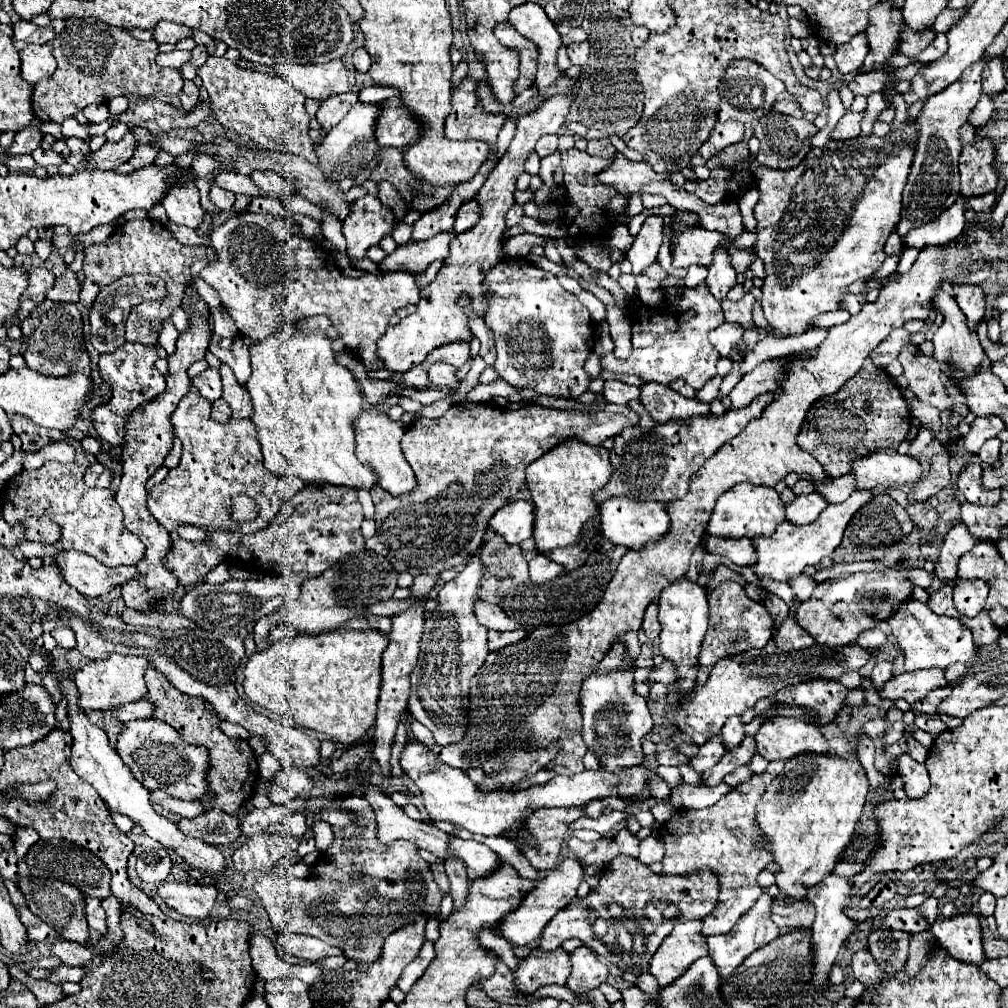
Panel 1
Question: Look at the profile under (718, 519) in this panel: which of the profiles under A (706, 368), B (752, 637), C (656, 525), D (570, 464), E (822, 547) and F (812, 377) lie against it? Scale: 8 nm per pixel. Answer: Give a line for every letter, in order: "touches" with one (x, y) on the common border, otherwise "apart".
A: apart
B: apart
C: apart
D: apart
E: touches (769, 534)
F: touches (728, 491)

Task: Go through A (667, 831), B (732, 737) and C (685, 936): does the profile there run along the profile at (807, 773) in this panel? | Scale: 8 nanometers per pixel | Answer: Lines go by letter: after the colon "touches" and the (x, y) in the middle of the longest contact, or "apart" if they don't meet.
A: touches (757, 804)
B: apart
C: apart

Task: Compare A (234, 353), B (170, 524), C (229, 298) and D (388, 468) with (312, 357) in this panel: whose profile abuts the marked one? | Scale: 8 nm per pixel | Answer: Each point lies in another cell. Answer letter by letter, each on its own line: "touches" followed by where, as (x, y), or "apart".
A: touches (250, 363)
B: touches (262, 458)
C: touches (272, 331)
D: touches (356, 451)

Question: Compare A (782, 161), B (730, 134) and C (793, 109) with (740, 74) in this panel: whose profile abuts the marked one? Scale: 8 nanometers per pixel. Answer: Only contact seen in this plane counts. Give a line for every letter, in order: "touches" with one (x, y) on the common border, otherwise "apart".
A: touches (762, 117)
B: touches (732, 119)
C: touches (776, 101)

